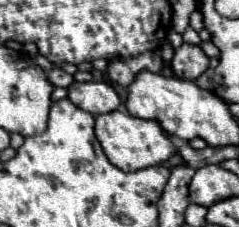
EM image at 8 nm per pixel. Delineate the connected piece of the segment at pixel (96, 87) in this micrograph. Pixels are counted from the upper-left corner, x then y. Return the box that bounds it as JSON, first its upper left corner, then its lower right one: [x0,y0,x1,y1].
[67,82,121,116]

